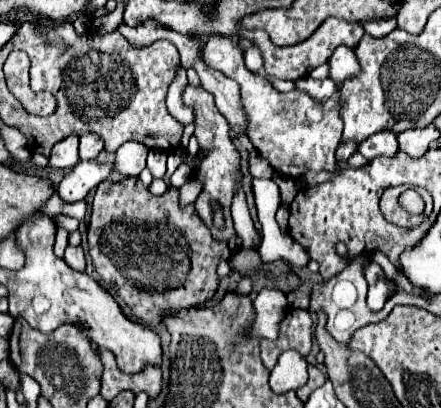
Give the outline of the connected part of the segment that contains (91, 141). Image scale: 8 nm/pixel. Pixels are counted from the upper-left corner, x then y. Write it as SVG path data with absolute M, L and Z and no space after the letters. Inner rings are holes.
M81 135L79 137L79 159L95 159L103 149L103 141L97 135Z

